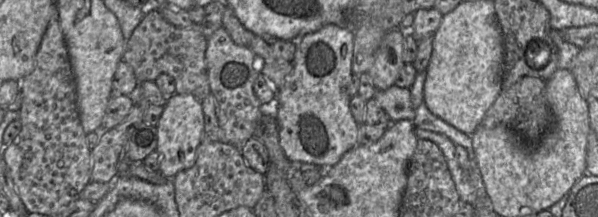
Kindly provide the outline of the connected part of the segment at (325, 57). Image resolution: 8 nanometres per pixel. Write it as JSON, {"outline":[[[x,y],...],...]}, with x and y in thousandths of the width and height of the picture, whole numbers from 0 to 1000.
{"outline":[[[548,111],[495,194],[488,332],[465,415],[468,668],[487,747],[550,774],[599,668],[600,571],[585,507],[582,387],[589,346],[592,147]]]}

